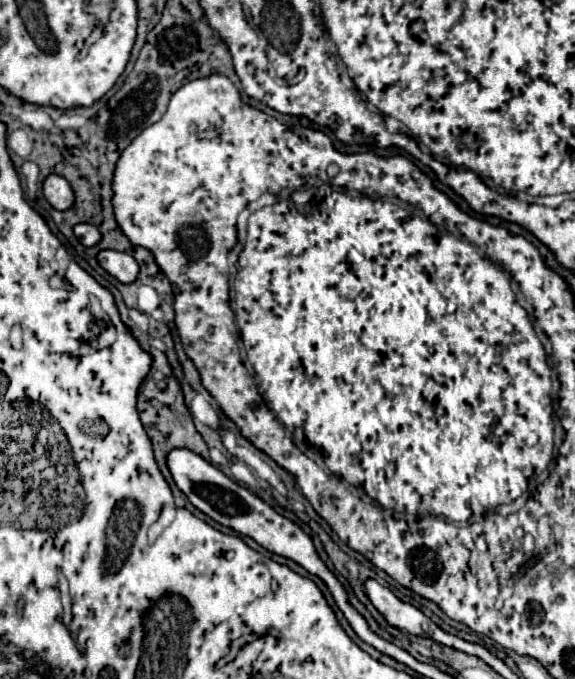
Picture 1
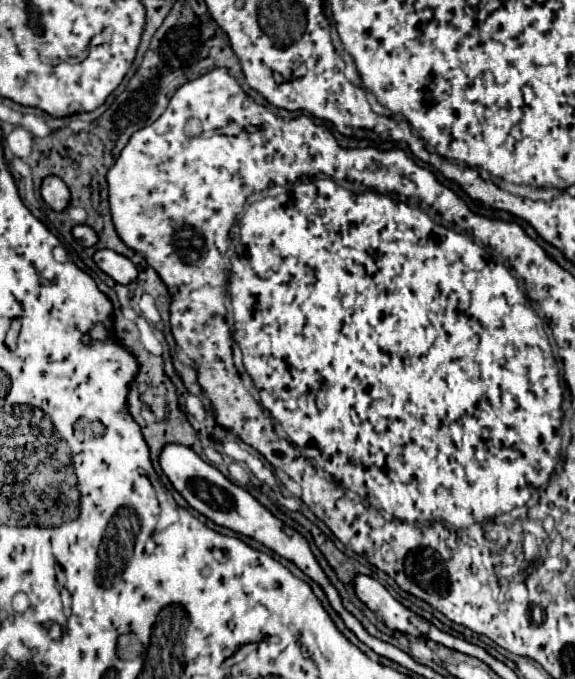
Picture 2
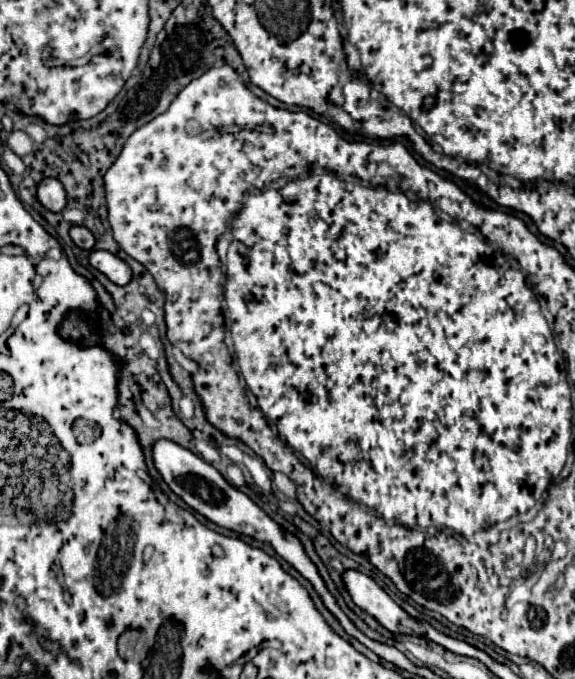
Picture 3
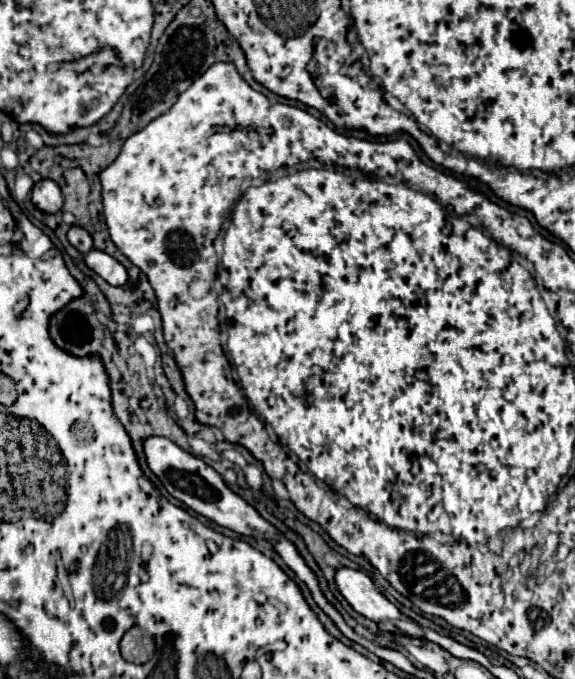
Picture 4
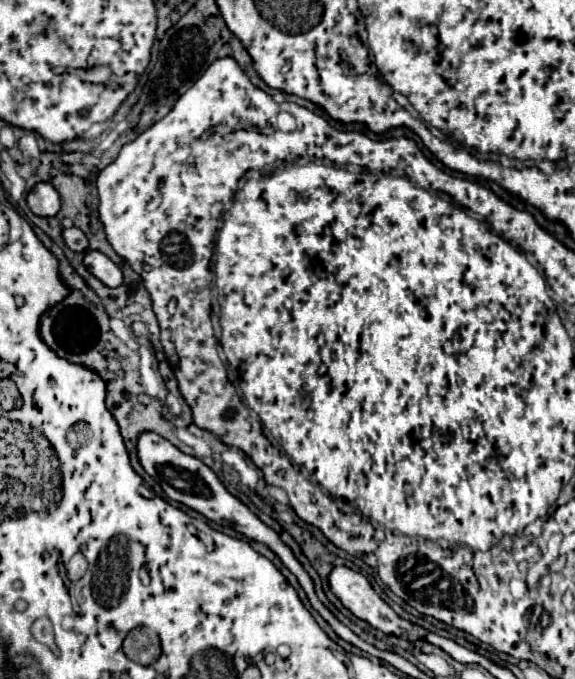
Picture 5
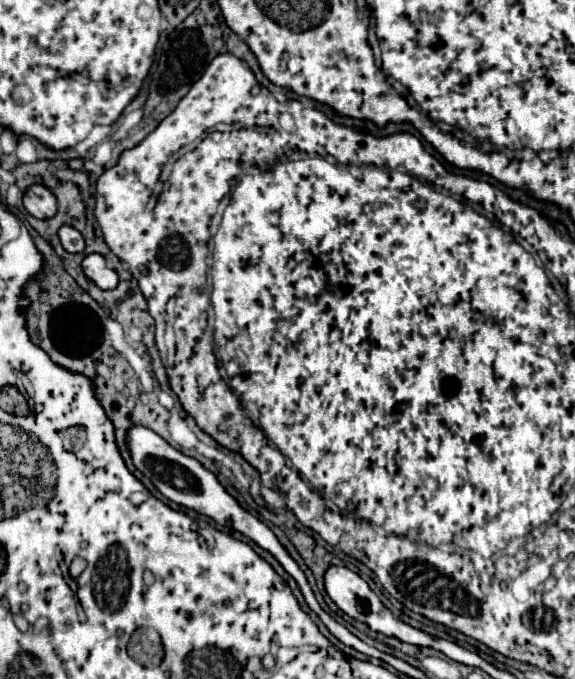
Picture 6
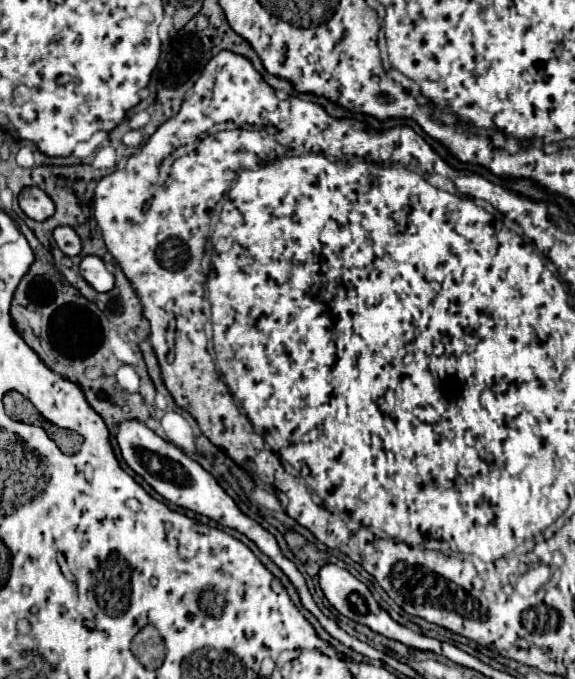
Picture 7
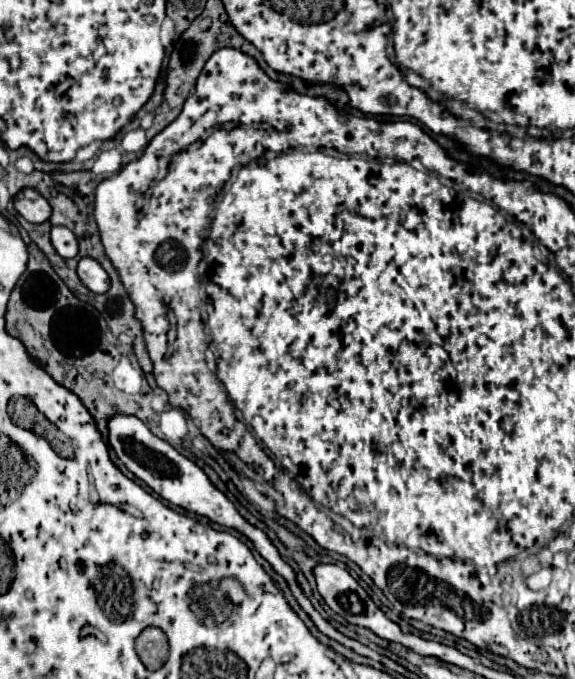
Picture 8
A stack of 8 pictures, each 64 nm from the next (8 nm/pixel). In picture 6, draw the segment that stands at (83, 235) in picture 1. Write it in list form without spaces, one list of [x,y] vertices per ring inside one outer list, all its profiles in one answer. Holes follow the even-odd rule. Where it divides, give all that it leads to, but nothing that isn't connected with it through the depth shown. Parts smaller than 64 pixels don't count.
[[[62,226],[58,230],[58,238],[60,238],[62,248],[66,252],[76,254],[76,252],[82,252],[84,250],[84,238],[82,238],[82,234],[76,228],[72,228],[72,226]]]

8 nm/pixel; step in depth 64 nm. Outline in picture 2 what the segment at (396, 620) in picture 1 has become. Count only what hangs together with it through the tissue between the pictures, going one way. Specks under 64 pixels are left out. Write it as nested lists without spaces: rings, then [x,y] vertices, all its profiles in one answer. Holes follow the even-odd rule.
[[[356,574],[352,586],[354,586],[354,592],[360,598],[360,602],[364,602],[374,614],[380,614],[388,628],[404,632],[404,634],[412,634],[412,636],[428,634],[430,624],[426,620],[418,618],[416,614],[412,614],[398,600],[394,600],[390,596],[390,592],[382,584],[378,584],[374,578]]]

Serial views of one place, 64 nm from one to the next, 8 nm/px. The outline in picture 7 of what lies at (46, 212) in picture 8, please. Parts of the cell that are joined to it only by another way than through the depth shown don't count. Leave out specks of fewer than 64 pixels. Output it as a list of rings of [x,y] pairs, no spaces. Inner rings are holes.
[[[28,188],[20,198],[18,204],[22,208],[22,212],[36,220],[36,222],[44,222],[46,218],[50,218],[54,214],[54,202],[40,190],[40,188]]]

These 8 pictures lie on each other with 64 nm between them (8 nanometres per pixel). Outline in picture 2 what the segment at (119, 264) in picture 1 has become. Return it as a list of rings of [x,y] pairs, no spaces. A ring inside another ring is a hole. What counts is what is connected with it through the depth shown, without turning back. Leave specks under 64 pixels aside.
[[[98,250],[94,254],[94,262],[102,272],[106,272],[118,284],[130,284],[138,276],[136,266],[126,256],[116,254],[114,250]]]

